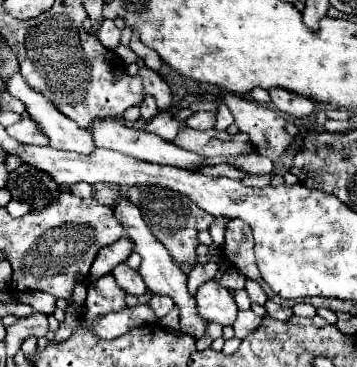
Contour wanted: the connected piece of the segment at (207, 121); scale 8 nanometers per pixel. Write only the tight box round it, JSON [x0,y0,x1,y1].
[185,111,215,130]

